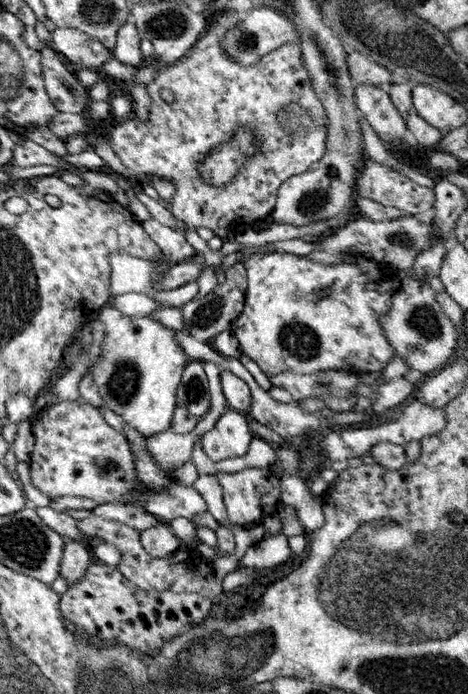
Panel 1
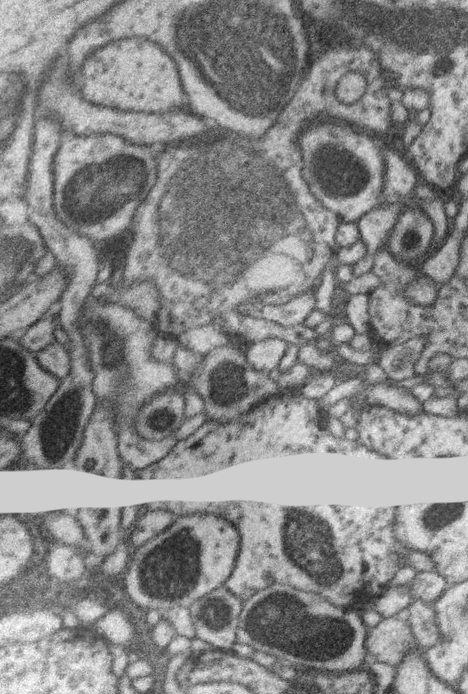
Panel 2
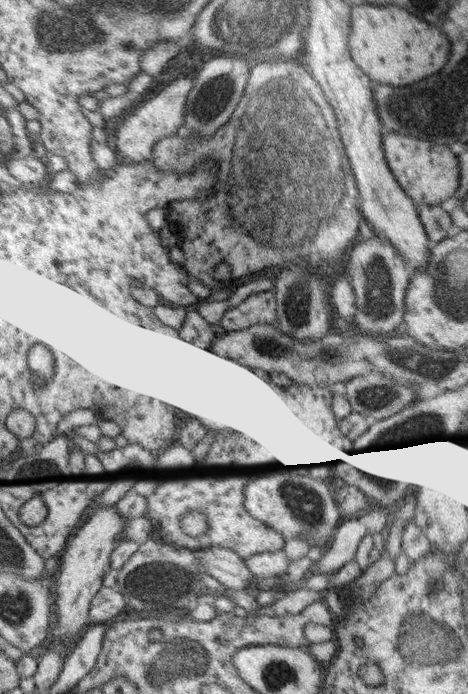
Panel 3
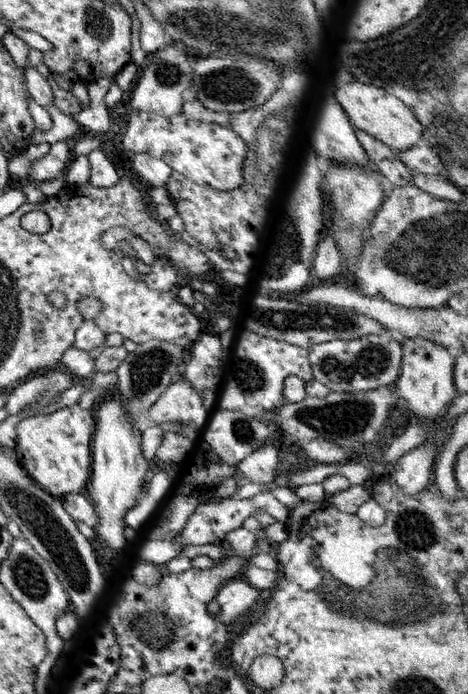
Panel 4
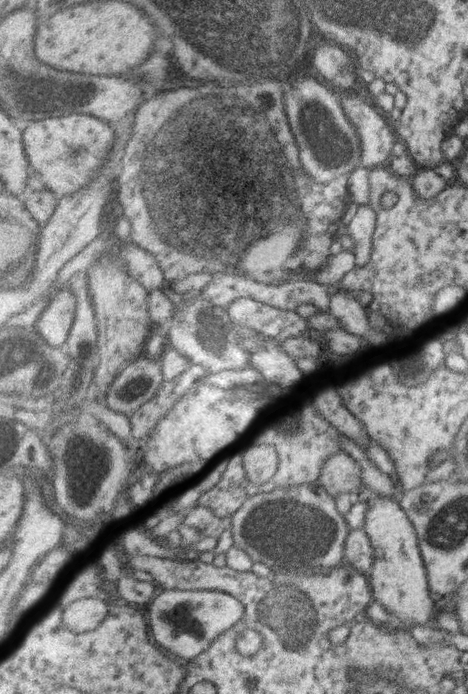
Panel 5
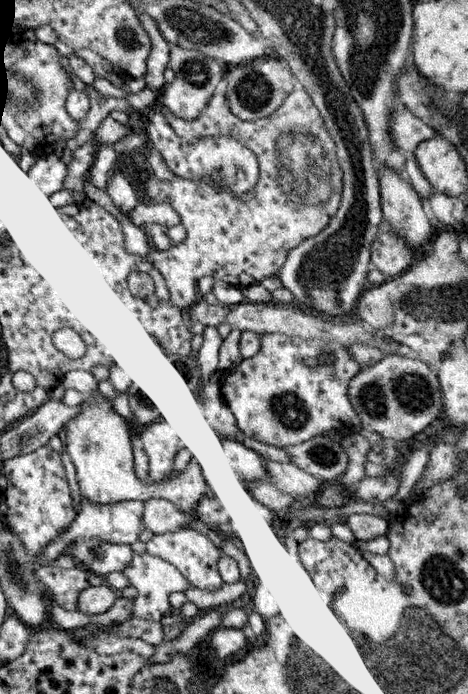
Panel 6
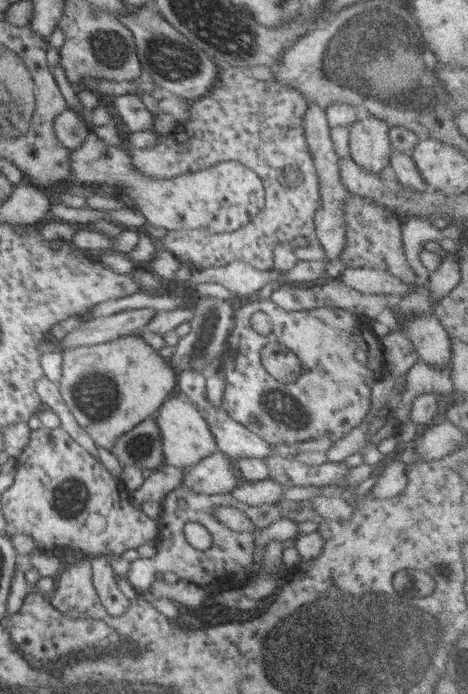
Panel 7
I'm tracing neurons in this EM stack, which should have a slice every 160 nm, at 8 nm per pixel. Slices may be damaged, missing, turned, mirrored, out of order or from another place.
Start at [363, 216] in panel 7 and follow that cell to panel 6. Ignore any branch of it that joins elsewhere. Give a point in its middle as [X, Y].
[389, 254]

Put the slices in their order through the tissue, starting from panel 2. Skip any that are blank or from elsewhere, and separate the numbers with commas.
2, 5, 3, 4, 6, 1, 7

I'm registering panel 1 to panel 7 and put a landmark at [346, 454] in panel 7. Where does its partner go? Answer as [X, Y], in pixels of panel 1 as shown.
[374, 378]

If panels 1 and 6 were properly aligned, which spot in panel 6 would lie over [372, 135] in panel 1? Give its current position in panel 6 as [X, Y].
[381, 189]

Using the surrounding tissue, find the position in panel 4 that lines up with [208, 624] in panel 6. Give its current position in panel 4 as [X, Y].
[197, 569]

